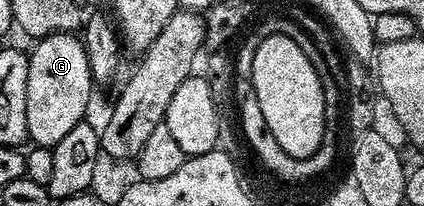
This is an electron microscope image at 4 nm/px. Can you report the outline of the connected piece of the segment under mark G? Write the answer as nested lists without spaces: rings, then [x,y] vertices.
[[[76,34],[46,35],[32,46],[33,51],[28,52],[26,133],[36,146],[53,148],[86,118],[85,110],[89,107],[95,84],[87,65],[85,44]]]

